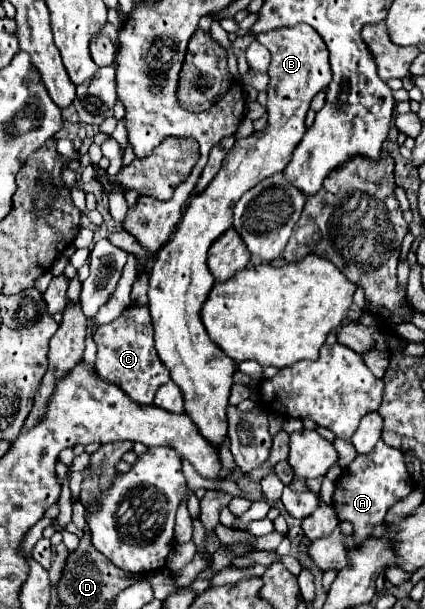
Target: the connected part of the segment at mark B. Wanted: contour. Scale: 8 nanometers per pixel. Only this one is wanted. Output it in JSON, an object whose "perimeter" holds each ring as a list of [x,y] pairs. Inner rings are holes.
{"perimeter":[[[299,23],[293,27],[279,27],[269,33],[261,33],[257,37],[261,45],[265,45],[271,51],[271,65],[269,65],[269,87],[267,87],[267,127],[263,131],[257,131],[245,139],[235,141],[233,149],[227,153],[221,171],[215,175],[215,179],[201,191],[197,197],[189,201],[189,207],[185,209],[175,235],[167,241],[167,245],[157,253],[157,259],[153,261],[151,273],[149,273],[149,311],[151,311],[151,323],[155,329],[155,349],[163,365],[169,369],[171,381],[179,385],[185,401],[185,413],[191,417],[191,421],[197,425],[199,433],[217,449],[227,439],[227,401],[229,391],[233,385],[233,375],[237,371],[237,365],[233,359],[229,359],[207,335],[199,311],[205,303],[205,297],[209,295],[215,279],[211,271],[207,269],[207,251],[211,243],[223,235],[231,223],[233,223],[233,207],[241,199],[245,191],[255,187],[259,181],[271,177],[273,173],[279,173],[287,167],[293,149],[305,135],[305,115],[309,111],[311,99],[325,89],[331,83],[331,67],[329,67],[329,53],[315,29],[311,29],[307,23]]]}

